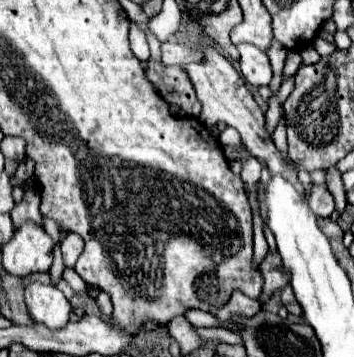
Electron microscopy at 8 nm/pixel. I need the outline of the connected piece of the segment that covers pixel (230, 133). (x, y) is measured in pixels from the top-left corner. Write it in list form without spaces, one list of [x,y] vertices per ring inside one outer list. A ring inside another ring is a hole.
[[[227,127],[227,129],[221,133],[219,141],[221,141],[223,147],[225,147],[225,145],[241,145],[241,137],[239,137],[239,133],[237,133],[235,129],[231,129],[231,127]]]

